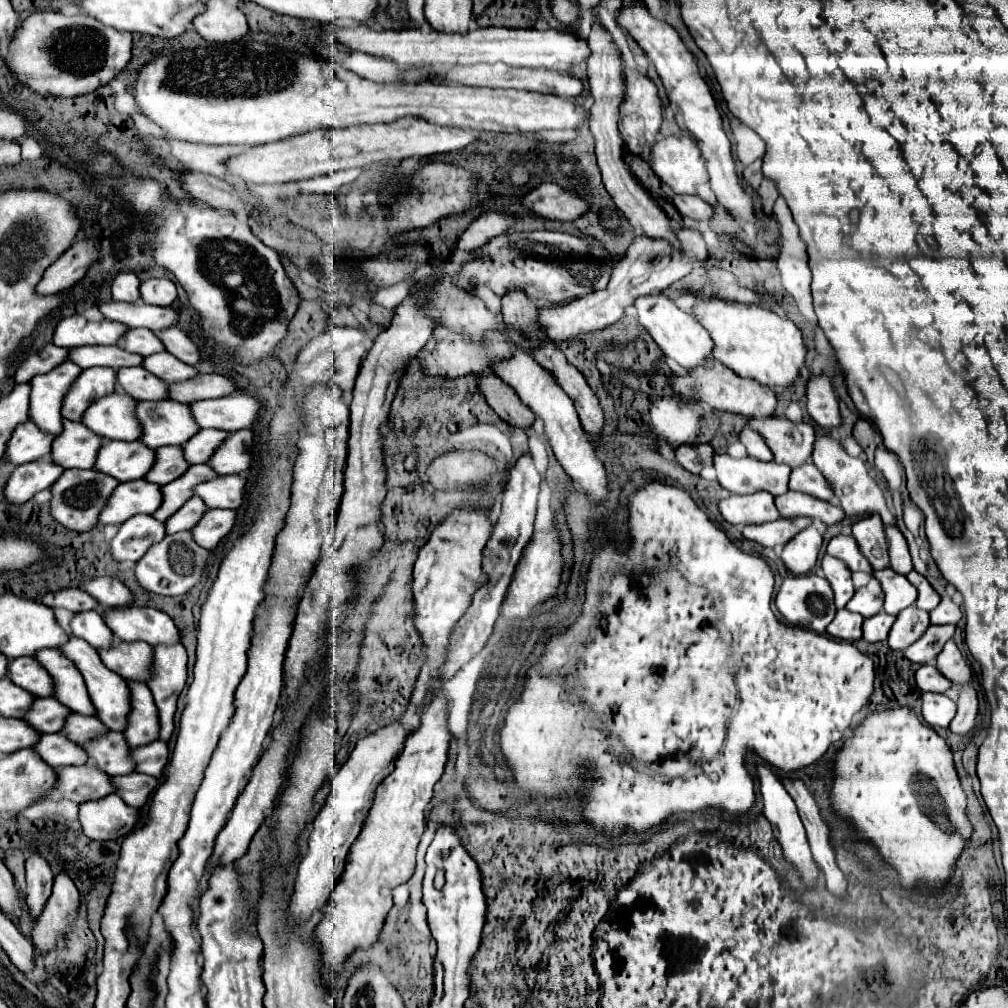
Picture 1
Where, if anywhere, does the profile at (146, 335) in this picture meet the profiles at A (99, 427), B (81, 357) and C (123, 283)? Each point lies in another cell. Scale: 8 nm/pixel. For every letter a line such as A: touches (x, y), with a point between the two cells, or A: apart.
A: apart
B: touches (129, 352)
C: apart

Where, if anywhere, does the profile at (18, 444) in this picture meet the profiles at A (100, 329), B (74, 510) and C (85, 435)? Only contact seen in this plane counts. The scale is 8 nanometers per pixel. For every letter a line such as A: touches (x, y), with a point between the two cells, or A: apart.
A: apart
B: apart
C: touches (50, 446)

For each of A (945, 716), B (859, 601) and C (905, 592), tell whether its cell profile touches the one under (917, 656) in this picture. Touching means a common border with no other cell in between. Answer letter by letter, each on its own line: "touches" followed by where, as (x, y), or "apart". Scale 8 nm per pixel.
A: apart
B: apart
C: apart

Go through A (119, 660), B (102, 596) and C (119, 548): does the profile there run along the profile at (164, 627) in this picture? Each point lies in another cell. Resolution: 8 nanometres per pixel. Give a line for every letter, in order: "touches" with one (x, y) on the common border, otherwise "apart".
A: touches (134, 641)
B: touches (118, 606)
C: apart

